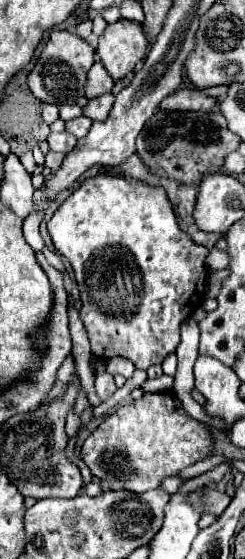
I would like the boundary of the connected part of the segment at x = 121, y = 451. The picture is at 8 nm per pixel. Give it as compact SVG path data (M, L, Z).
M145 393L143 399L133 401L129 405L119 407L111 417L107 417L83 443L81 457L89 465L93 477L97 477L107 489L127 489L133 493L143 493L149 489L157 489L159 481L171 475L177 475L187 465L207 457L211 447L205 425L191 419L177 397L171 393Z

